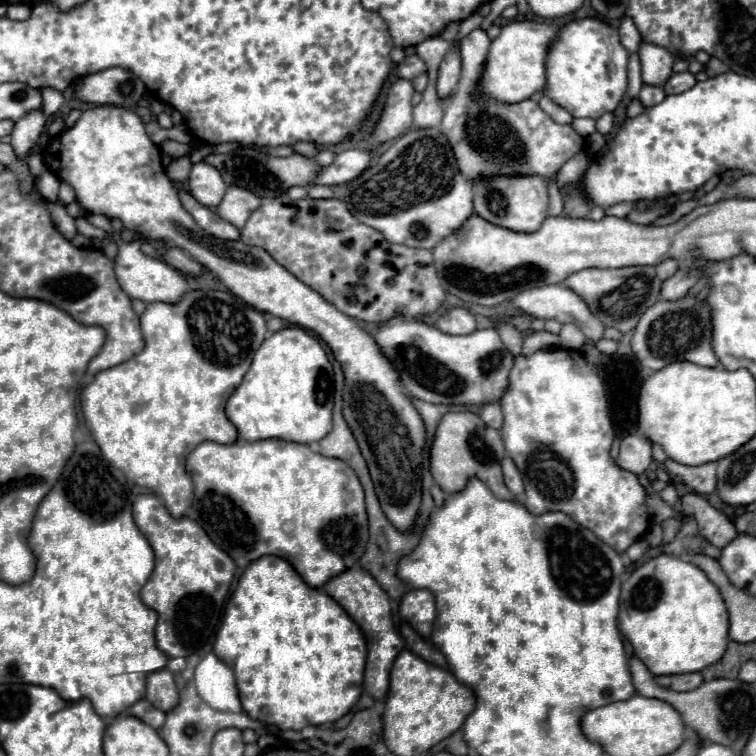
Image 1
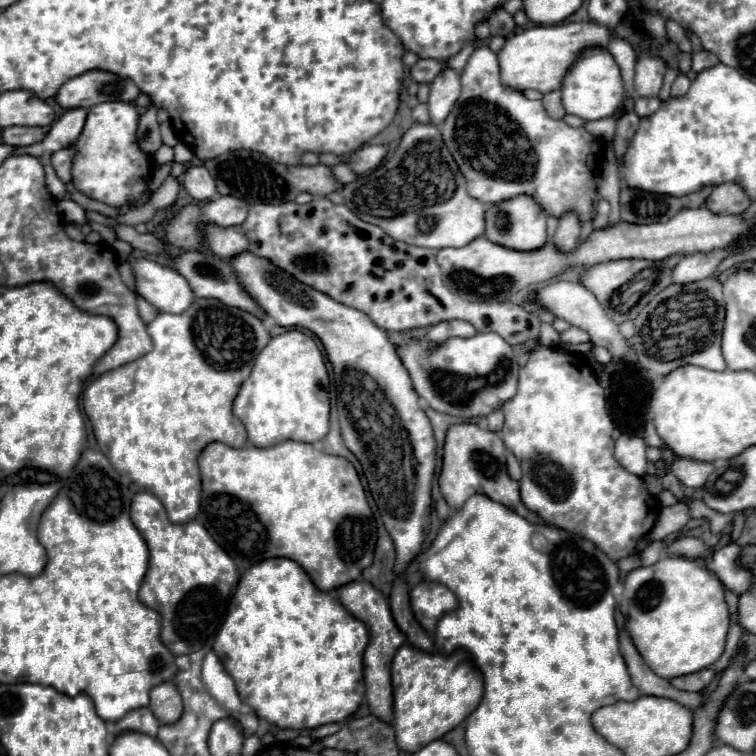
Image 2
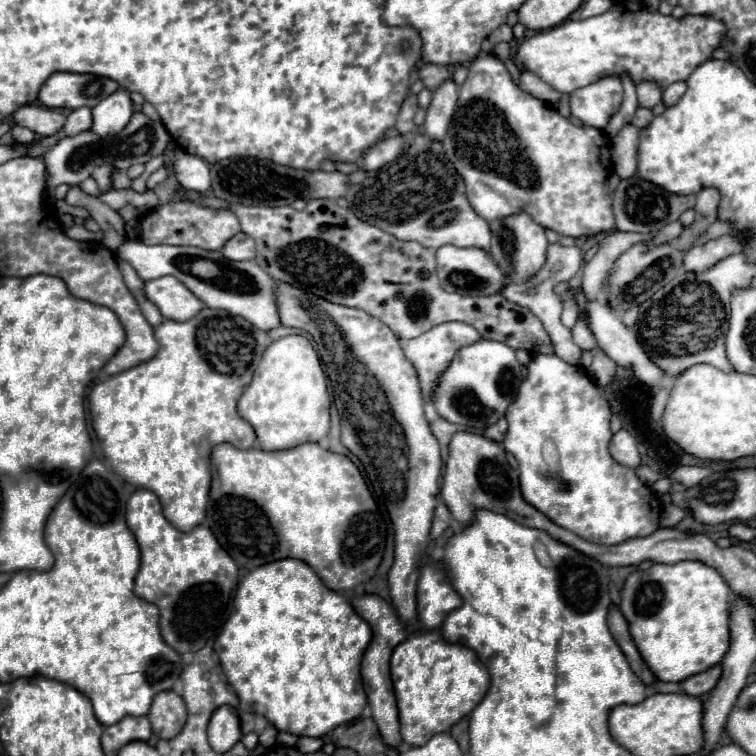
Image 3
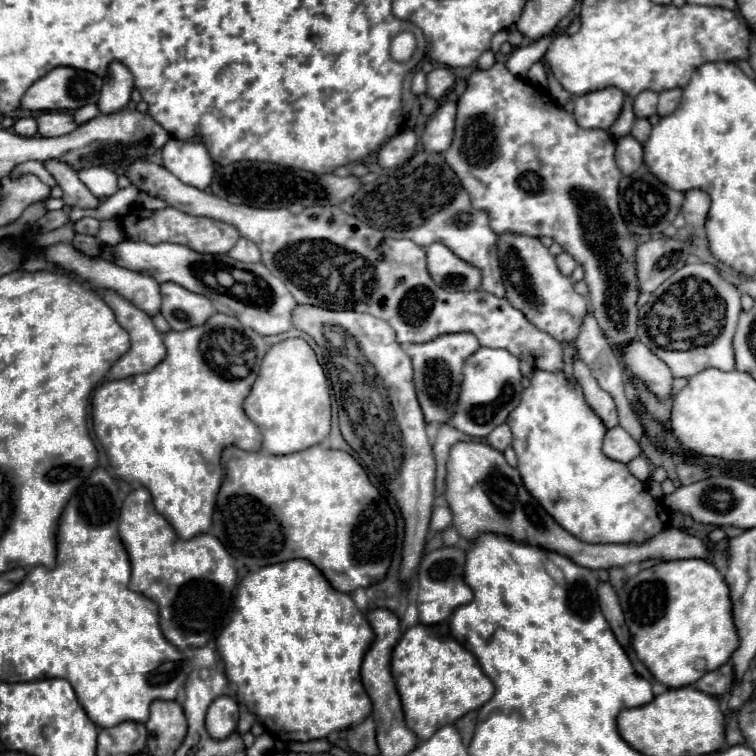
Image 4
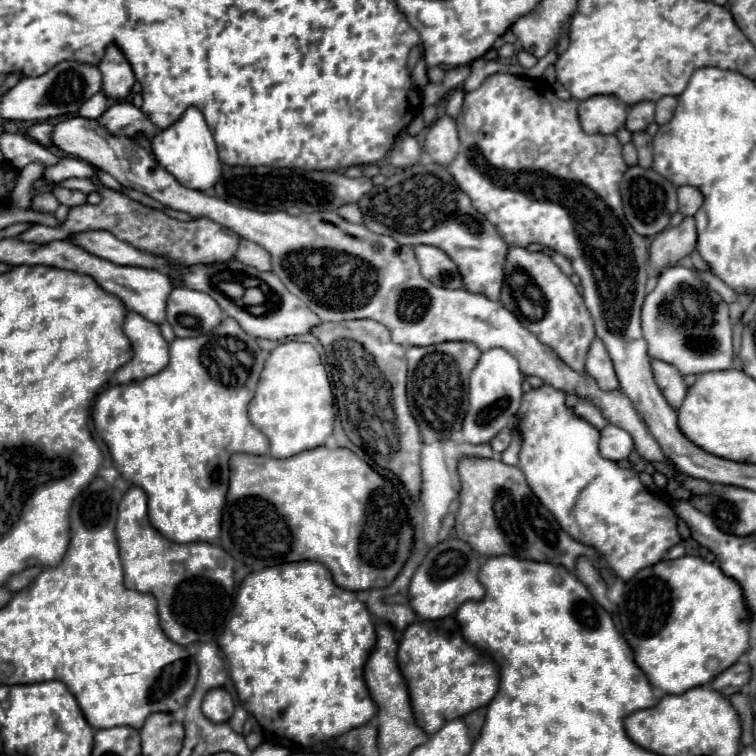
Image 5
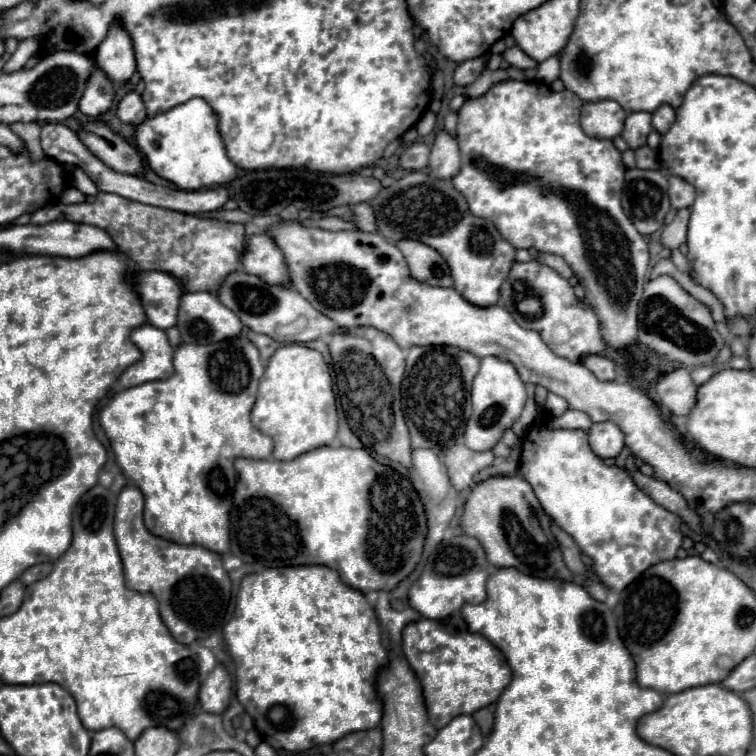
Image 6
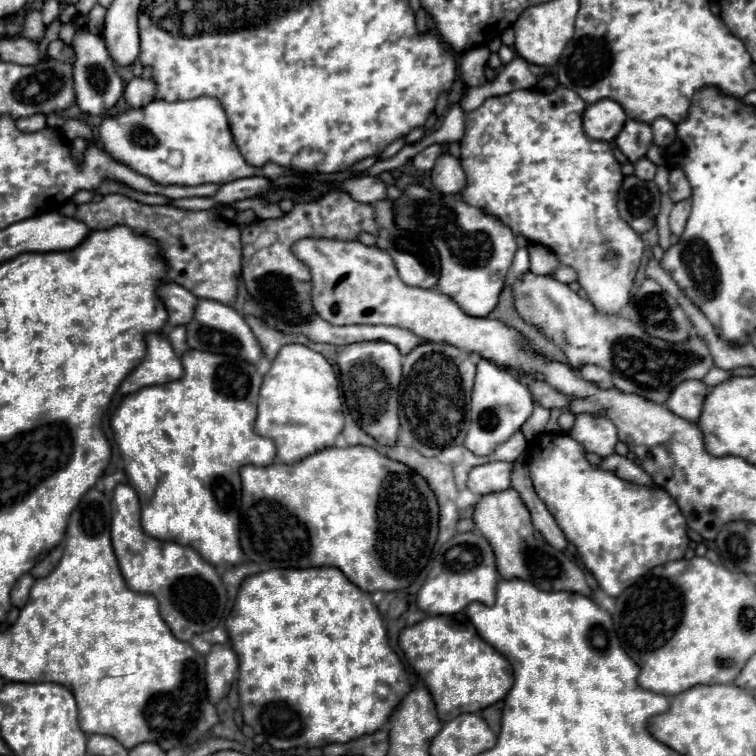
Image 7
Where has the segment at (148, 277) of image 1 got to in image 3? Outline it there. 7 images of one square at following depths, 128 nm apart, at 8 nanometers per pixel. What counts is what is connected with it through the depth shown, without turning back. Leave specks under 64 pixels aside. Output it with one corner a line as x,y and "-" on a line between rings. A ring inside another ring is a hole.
162,276
160,280
146,282
144,292
148,300
160,308
162,316
174,322
186,322
204,308
204,302
188,292
188,288
184,288
184,284
174,276

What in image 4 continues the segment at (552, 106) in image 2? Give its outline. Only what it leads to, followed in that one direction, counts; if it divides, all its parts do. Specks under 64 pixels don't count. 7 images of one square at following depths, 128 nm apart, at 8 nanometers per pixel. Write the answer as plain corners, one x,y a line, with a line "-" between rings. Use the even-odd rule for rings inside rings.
534,62
530,72
528,72
528,80
540,84
540,86
546,86
546,72
544,72
544,66
542,62

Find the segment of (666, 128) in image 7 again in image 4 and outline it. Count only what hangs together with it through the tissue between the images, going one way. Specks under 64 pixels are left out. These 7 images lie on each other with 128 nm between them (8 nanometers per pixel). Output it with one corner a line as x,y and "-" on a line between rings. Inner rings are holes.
680,88
660,92
658,94
658,116
662,118
662,116
672,114
678,108
678,104
680,104
680,96
682,96
682,90

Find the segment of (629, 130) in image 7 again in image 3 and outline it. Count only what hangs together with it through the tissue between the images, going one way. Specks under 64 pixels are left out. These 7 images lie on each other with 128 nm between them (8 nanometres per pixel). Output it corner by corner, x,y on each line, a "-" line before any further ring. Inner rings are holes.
640,82
636,86
638,92
638,102
642,108
654,108
662,100
662,88
656,82

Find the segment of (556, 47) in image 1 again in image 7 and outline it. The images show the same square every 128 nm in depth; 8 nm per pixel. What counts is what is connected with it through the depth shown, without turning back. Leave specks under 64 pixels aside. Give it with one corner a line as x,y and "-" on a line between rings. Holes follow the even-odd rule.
598,100
586,106
584,132
592,140
612,142
618,136
624,122
626,122
626,114
622,106
614,100

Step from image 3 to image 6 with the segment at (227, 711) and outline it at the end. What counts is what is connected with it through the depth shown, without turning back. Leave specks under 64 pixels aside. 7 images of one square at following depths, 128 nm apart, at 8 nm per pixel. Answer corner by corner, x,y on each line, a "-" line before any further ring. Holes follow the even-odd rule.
216,664
216,668
206,676
200,688
200,704
206,712
224,712
232,694
232,678
224,664

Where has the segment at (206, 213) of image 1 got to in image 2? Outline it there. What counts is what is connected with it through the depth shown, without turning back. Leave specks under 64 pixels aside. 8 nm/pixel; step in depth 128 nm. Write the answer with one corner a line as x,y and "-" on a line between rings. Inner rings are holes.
208,226
206,232
210,250
226,260
232,260
234,256
242,254
248,250
248,238
244,236
240,226
232,226
232,228
216,228
216,226

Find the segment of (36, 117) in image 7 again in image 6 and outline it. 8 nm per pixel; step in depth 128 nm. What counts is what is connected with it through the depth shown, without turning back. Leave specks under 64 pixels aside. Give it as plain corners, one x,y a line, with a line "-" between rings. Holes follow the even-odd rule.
16,122
10,126
14,130
14,134
18,134
22,138
22,142
26,144
30,156
34,160
44,158
44,152
40,148
40,124
36,122

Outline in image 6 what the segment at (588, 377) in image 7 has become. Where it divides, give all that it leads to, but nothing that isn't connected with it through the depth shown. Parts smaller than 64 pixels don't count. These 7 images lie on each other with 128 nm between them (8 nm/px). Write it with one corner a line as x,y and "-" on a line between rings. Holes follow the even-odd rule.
588,356
584,358
584,366
598,378
598,380
614,380
616,378
616,366
612,360
604,356

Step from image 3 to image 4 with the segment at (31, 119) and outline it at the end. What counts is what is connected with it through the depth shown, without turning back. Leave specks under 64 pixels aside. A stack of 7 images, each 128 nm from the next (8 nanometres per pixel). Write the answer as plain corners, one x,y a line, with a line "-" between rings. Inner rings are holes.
42,112
42,114
38,114
36,122
38,122
40,136
46,136
46,138
66,136
78,128
74,118
64,112

